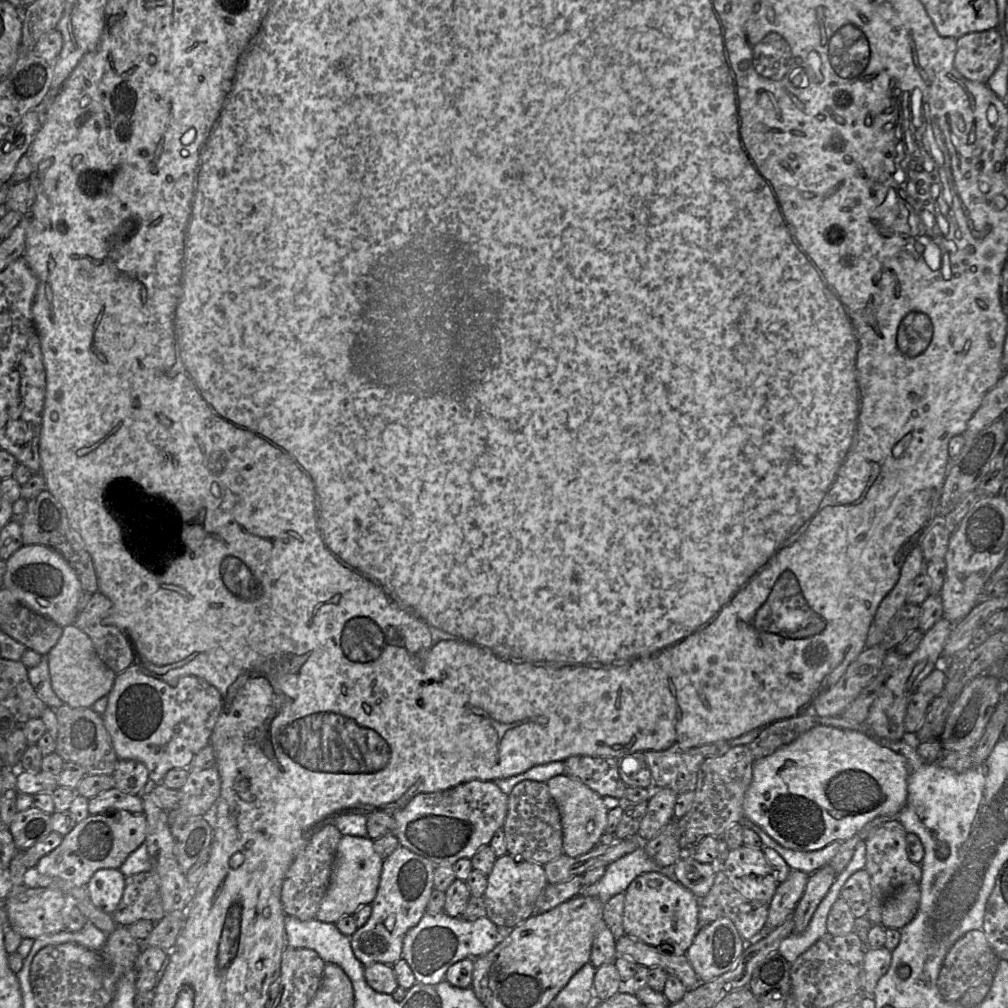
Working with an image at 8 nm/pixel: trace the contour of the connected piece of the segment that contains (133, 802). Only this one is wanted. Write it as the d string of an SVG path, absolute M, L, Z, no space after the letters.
M111 788L89 799L89 814L103 814L111 811L126 810L133 814L143 813L143 802L139 795Z

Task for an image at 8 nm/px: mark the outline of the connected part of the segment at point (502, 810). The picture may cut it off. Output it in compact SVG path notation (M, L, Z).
M471 780L444 791L422 793L415 796L405 807L391 815L396 823L395 837L399 844L423 856L436 866L453 866L459 859L471 859L502 829L507 814L508 796L493 781Z

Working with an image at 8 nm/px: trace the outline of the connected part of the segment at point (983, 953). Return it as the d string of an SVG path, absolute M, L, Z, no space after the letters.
M982 929L972 930L958 939L948 951L937 979L938 990L944 1000L958 1002L959 998L987 973L995 972L999 961Z

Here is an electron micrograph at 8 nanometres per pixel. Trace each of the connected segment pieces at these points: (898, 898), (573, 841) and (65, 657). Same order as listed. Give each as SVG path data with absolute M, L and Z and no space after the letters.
M920 883L899 887L884 903L880 925L886 929L902 929L917 914L920 899Z
M565 774L552 777L546 784L561 815L563 854L578 857L589 852L605 833L609 810L603 798L581 781Z
M74 624L63 627L59 640L46 655L52 689L57 697L70 707L91 707L97 700L107 696L114 685L117 674L100 659L89 636Z

